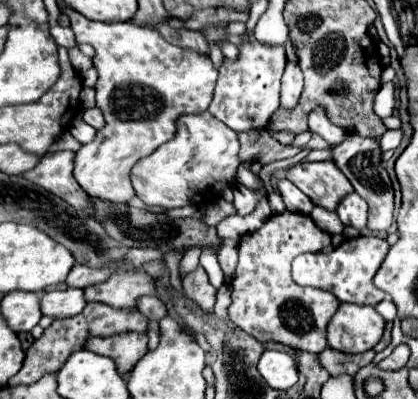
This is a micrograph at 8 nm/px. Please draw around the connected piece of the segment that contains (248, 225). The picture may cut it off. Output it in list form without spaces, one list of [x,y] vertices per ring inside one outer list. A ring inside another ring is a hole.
[[[267,196],[262,198],[262,203],[256,207],[252,213],[248,213],[246,217],[240,215],[232,215],[232,217],[224,217],[218,225],[218,237],[230,237],[230,239],[240,239],[244,233],[252,233],[256,229],[260,229],[260,225],[264,225],[264,221],[270,217],[270,207],[268,207]]]

